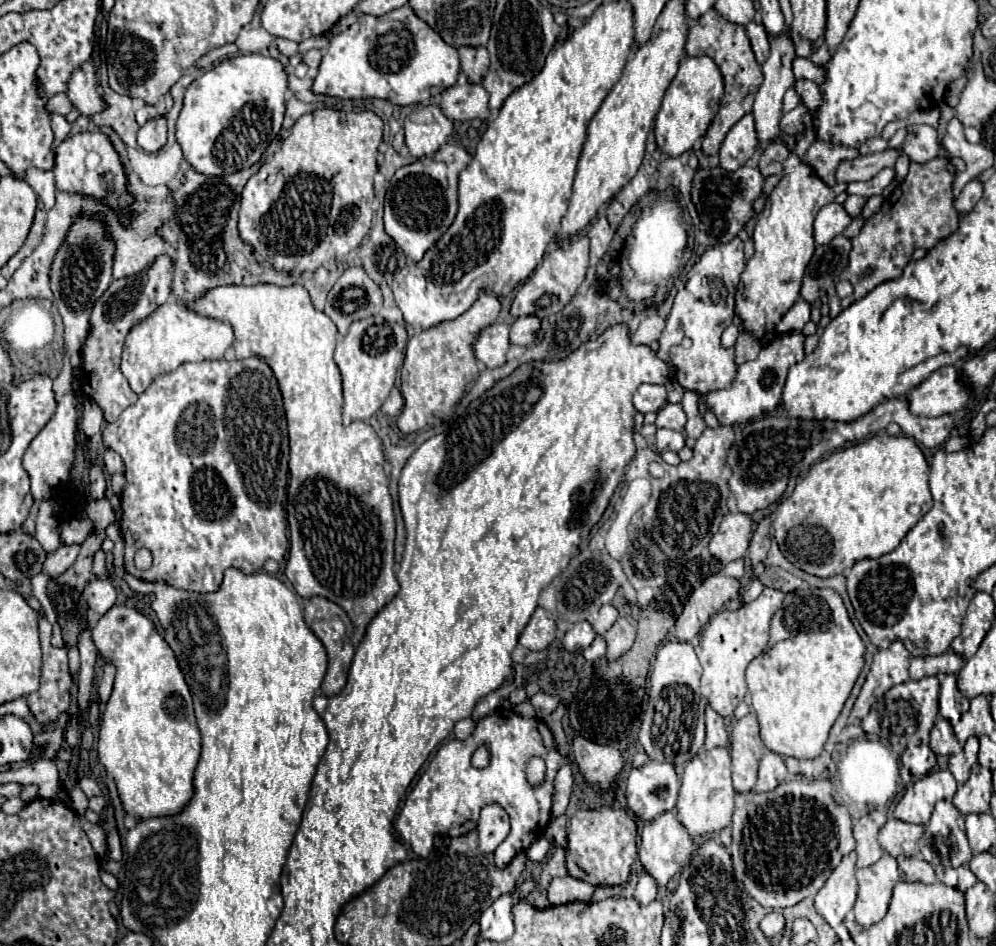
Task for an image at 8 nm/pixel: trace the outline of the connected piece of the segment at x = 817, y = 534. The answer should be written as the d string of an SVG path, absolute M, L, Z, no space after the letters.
M880 432L860 444L838 450L826 460L816 462L774 514L772 530L782 554L800 570L830 578L852 568L858 560L878 558L892 552L902 536L932 508L928 490L928 462L918 444L908 436L888 436Z

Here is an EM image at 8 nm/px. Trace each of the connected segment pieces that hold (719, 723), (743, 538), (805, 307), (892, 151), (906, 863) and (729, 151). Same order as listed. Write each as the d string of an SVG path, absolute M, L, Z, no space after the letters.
M706 708L706 744L704 748L728 748L728 732L724 728L724 718L720 718L712 708Z
M746 514L724 516L720 530L710 540L710 554L720 562L734 562L746 556L752 536L752 520Z
M798 300L794 304L794 308L790 308L790 312L786 312L786 316L780 320L780 324L776 326L776 332L790 332L790 330L802 330L804 324L810 320L810 304L806 304L806 300Z
M886 148L884 152L878 152L878 154L860 156L856 160L844 160L838 166L836 180L838 182L866 182L866 180L872 180L882 168L892 168L896 164L898 156L902 156L902 154L904 154L902 148Z
M900 858L900 874L904 882L922 882L922 884L934 884L936 874L934 868L922 860L922 858Z
M746 114L732 126L728 136L724 138L720 148L720 166L728 172L734 172L740 166L744 166L748 158L752 158L756 148L758 148L758 134L754 126L754 116Z

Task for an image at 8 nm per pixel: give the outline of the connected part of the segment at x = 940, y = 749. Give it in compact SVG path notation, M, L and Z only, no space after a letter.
M938 716L936 724L930 732L930 748L938 756L952 756L952 754L958 754L962 750L962 746L958 744L958 740L954 736L950 722L942 720L942 716Z

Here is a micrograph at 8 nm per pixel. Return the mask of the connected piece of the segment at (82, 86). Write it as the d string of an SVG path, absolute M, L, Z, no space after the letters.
M90 62L72 74L68 84L68 98L86 116L94 116L106 108L106 102L100 94L100 78Z

